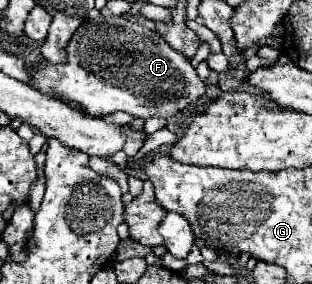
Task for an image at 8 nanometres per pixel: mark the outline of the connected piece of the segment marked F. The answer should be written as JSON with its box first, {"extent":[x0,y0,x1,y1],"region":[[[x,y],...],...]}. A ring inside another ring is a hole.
{"extent":[32,16,206,120],"region":[[[122,16],[84,22],[68,42],[66,54],[68,62],[60,66],[40,62],[32,72],[32,88],[74,100],[94,116],[120,110],[144,120],[170,118],[206,94],[206,82],[186,56],[172,50],[156,30]]]}

